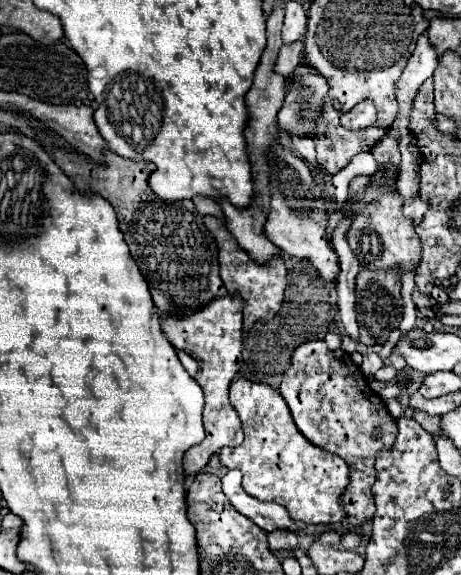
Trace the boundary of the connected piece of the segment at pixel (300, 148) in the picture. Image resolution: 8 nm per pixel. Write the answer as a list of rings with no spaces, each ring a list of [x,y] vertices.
[[[292,136],[292,144],[294,144],[294,150],[296,150],[302,158],[306,158],[306,160],[312,162],[312,164],[316,164],[316,162],[314,162],[316,152],[314,152],[314,140],[312,140],[312,138]]]

